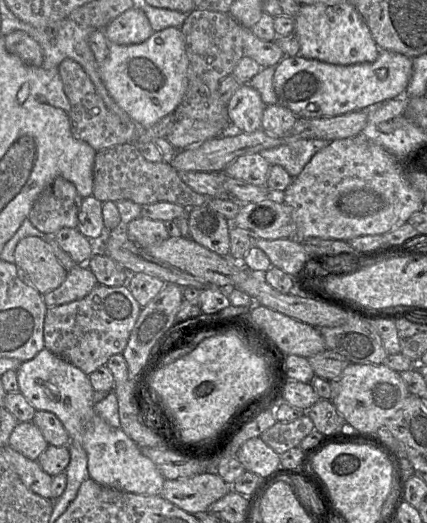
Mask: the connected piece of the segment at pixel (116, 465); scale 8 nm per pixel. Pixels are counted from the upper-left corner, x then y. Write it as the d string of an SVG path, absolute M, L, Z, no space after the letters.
M44 348L17 369L19 392L36 409L54 413L67 430L70 441L78 441L85 449L90 478L119 491L161 495L164 476L144 456L140 447L120 428L109 425L94 409L93 389L89 375Z

